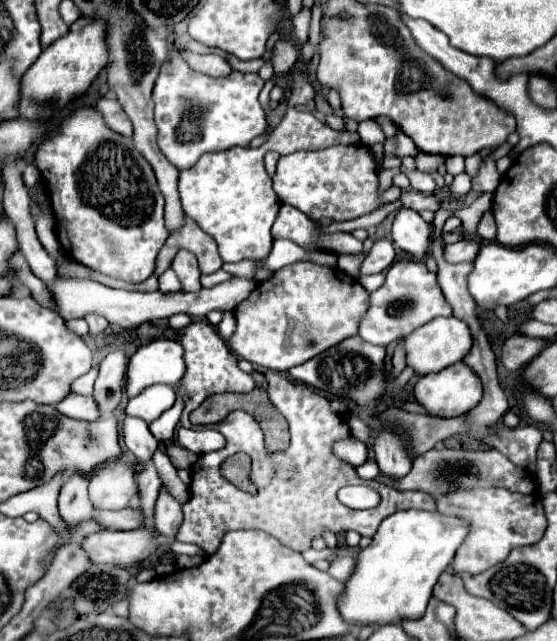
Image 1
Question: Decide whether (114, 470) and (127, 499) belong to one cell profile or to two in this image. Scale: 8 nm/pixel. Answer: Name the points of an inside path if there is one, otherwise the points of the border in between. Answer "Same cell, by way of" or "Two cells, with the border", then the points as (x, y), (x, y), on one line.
Same cell, by way of (117, 488)

